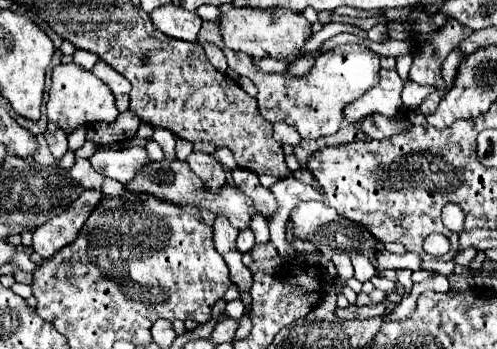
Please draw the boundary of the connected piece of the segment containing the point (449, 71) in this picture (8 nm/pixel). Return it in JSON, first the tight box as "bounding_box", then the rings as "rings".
{"bounding_box":[443,46,463,90],"rings":[[[455,46],[453,50],[451,50],[451,54],[447,56],[447,60],[445,60],[445,66],[443,66],[443,76],[445,76],[445,82],[447,82],[447,90],[451,88],[451,82],[453,82],[453,76],[455,76],[455,72],[457,72],[457,66],[459,66],[459,62],[461,62],[461,56],[463,52],[461,52],[461,48],[459,46]]]}

